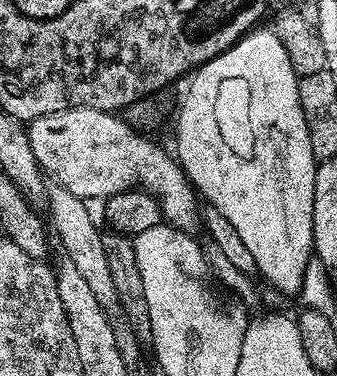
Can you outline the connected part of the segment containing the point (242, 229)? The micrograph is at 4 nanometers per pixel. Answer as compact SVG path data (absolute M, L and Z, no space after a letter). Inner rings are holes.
M257 26L246 32L240 40L230 44L228 50L223 54L211 58L188 77L188 80L190 79L189 89L186 90L185 97L181 100L181 109L177 112L177 152L175 151L175 159L181 165L181 169L185 172L190 184L193 185L193 190L198 197L206 205L219 210L219 213L223 214L223 217L227 218L232 226L235 226L236 233L239 234L244 245L251 250L251 255L255 258L257 272L260 275L265 275L279 291L297 294L301 291L304 272L307 270L311 255L314 253L313 195L315 194L315 170L318 161L313 159L307 118L303 114L303 106L299 102L297 71L291 66L291 58L287 54L283 42L279 42L277 33L273 31L272 27L261 27Z

